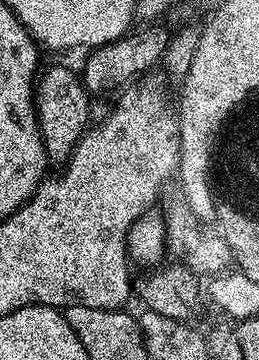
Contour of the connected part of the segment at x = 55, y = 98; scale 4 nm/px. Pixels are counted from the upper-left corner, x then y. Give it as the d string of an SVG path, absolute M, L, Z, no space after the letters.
M46 66L39 71L36 79L36 119L48 161L53 167L60 168L67 163L76 143L85 130L89 129L88 113L92 106L88 103L90 95L84 89L81 75L77 71L75 74L68 66Z

